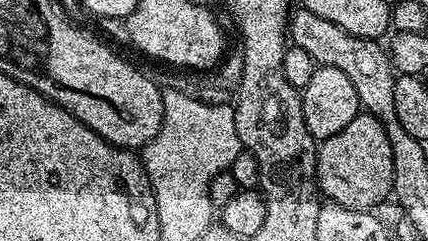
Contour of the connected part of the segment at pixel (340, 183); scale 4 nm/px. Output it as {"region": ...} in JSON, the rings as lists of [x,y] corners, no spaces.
{"region":[[[360,113],[341,129],[341,133],[333,133],[333,137],[322,140],[318,144],[315,157],[315,178],[319,180],[320,192],[330,202],[342,207],[352,207],[354,211],[375,209],[383,198],[392,194],[395,182],[393,181],[393,145],[389,145],[389,137],[377,117]]]}

